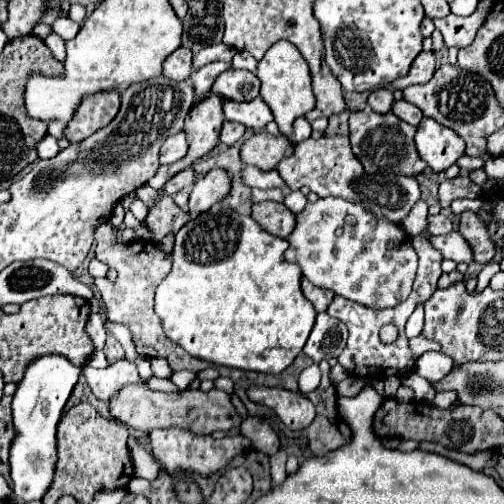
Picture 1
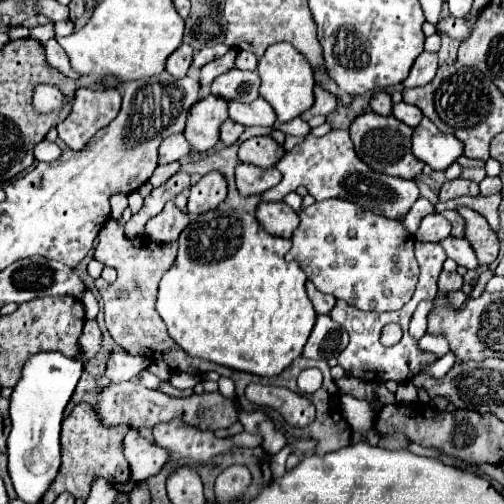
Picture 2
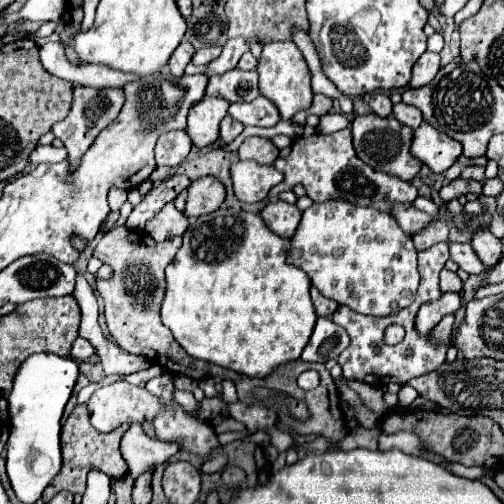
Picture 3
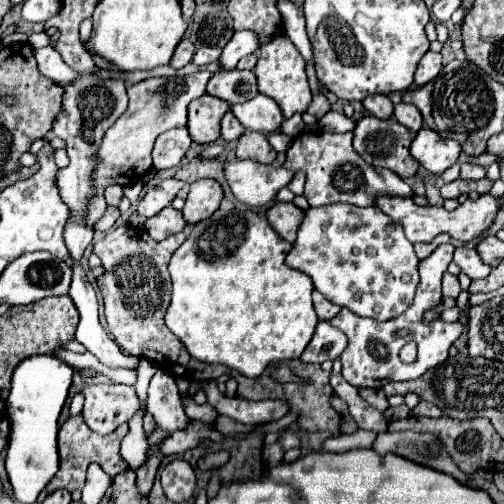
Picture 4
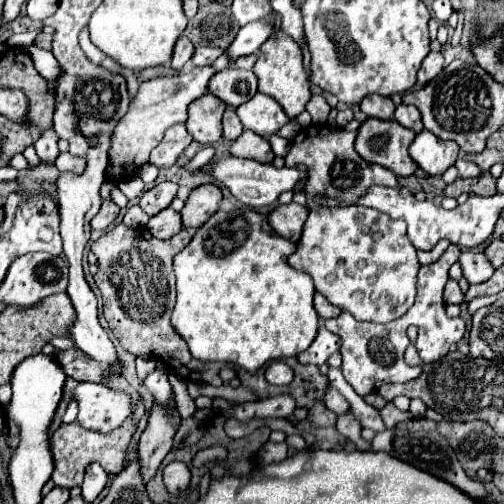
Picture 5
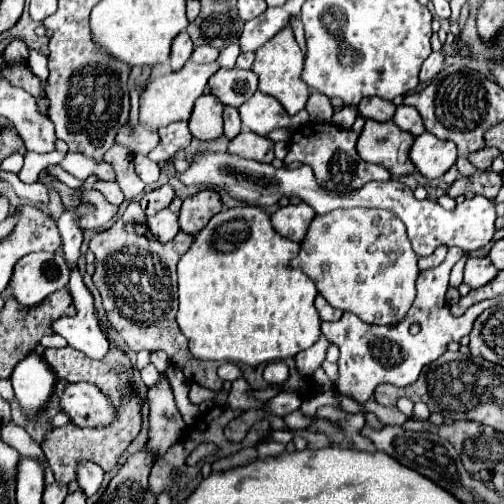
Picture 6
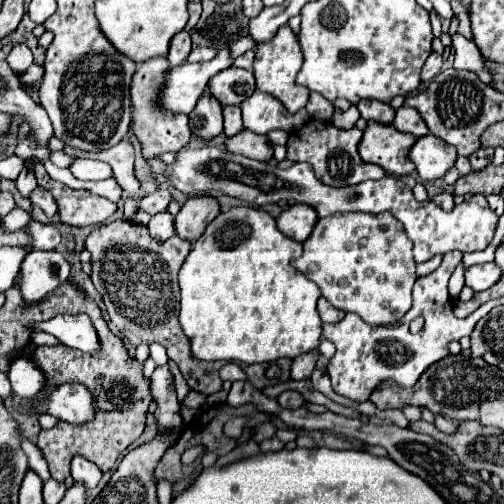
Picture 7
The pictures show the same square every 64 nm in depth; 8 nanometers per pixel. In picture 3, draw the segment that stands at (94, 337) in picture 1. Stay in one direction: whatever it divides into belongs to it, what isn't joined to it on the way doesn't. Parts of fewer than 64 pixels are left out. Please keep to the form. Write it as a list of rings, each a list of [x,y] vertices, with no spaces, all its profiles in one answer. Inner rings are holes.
[[[78,337],[75,340],[71,349],[72,356],[79,359],[86,359],[94,353],[92,345],[86,339],[81,337]]]

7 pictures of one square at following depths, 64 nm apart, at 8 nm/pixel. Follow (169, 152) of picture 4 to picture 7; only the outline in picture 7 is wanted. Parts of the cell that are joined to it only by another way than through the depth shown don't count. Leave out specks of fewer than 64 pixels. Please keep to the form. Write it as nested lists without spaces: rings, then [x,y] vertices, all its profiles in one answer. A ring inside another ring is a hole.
[[[152,58],[146,60],[136,68],[136,74],[132,78],[130,94],[132,94],[132,130],[138,138],[142,156],[146,160],[162,154],[162,152],[178,152],[184,148],[190,140],[190,128],[188,128],[188,116],[168,116],[168,112],[160,112],[156,108],[156,96],[160,96],[160,88],[164,88],[164,76],[168,74],[170,66],[166,58]]]

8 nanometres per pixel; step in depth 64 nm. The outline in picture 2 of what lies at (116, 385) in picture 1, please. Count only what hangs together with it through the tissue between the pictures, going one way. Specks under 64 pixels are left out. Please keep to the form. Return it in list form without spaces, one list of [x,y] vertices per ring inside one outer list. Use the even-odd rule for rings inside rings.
[[[110,352],[106,360],[104,376],[108,376],[114,384],[126,382],[148,367],[150,363],[151,360],[144,356],[132,356],[126,352]]]

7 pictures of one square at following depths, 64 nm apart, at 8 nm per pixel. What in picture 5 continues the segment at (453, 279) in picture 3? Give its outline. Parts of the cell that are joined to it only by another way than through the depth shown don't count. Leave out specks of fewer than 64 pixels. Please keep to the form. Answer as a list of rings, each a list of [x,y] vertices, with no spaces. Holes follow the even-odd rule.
[[[448,280],[446,290],[444,290],[444,300],[446,300],[446,304],[462,304],[464,294],[462,294],[462,290],[460,290],[456,280]]]

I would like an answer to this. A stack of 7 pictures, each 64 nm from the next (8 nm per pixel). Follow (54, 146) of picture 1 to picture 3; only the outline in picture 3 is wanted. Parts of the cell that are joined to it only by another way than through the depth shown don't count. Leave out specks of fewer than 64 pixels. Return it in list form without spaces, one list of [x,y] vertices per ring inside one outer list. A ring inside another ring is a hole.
[[[38,146],[30,154],[32,164],[40,162],[64,162],[66,160],[66,148],[54,148],[54,146]]]

